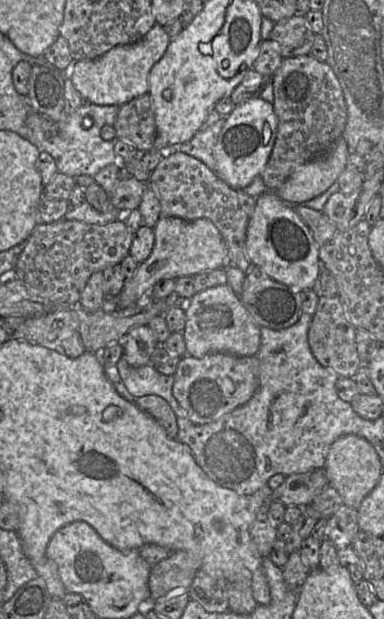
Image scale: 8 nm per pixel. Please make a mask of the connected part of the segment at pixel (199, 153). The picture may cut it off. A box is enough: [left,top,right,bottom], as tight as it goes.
[179,116,227,173]

